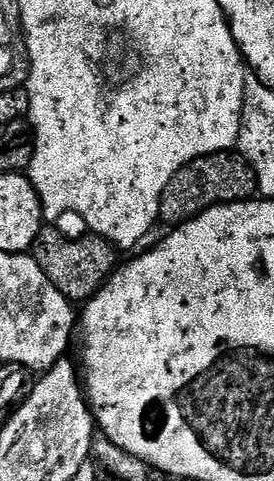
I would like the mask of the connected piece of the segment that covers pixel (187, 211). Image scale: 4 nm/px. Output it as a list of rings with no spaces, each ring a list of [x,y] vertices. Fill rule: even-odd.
[[[237,151],[212,153],[184,165],[167,183],[161,196],[160,220],[176,227],[199,216],[203,210],[233,201],[248,201],[258,192],[257,176],[248,161]]]

